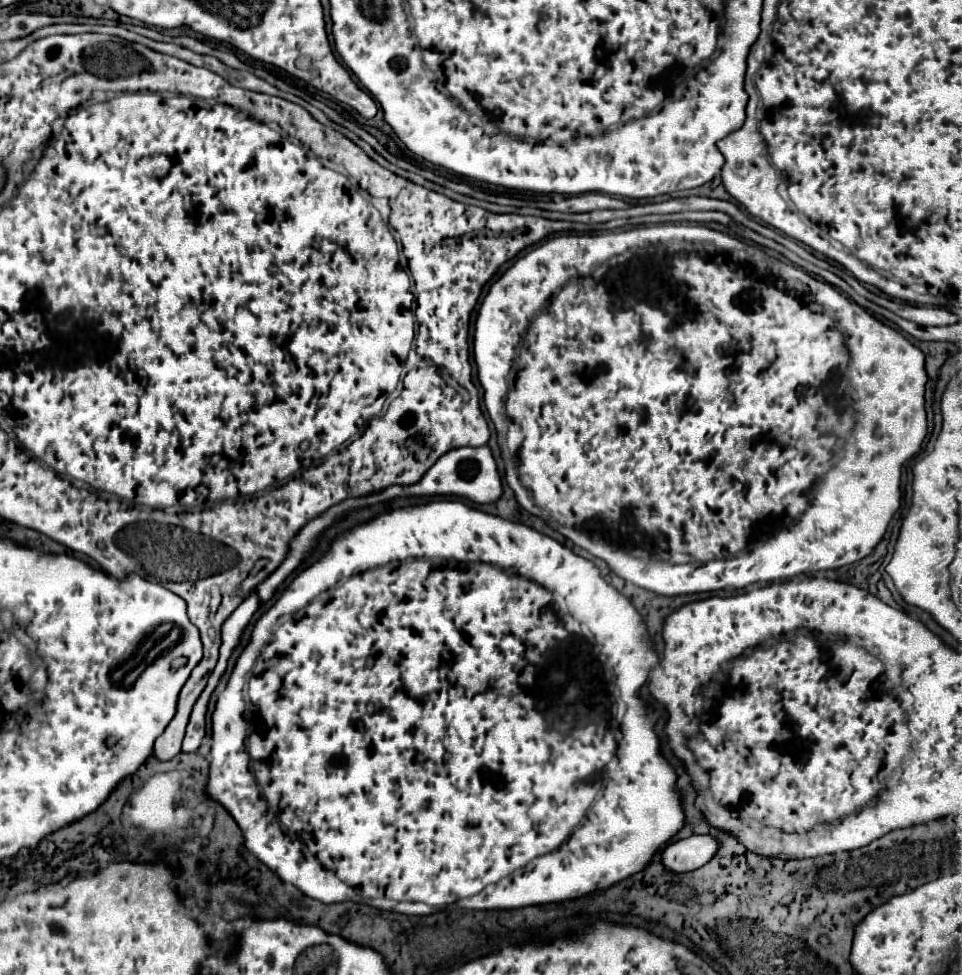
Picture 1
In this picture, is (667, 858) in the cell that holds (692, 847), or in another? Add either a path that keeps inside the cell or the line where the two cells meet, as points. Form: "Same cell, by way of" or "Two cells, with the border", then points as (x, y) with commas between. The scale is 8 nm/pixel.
Same cell, by way of (678, 849)

